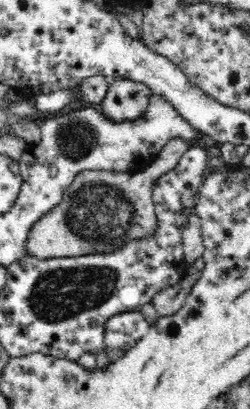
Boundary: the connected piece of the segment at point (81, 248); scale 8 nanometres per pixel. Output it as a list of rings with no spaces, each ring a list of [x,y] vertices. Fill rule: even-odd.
[[[174,138],[166,142],[157,157],[139,173],[83,170],[62,192],[60,202],[34,222],[26,236],[26,254],[37,259],[84,256],[92,251],[108,254],[126,242],[151,237],[158,228],[153,199],[154,183],[173,169],[190,142]]]

